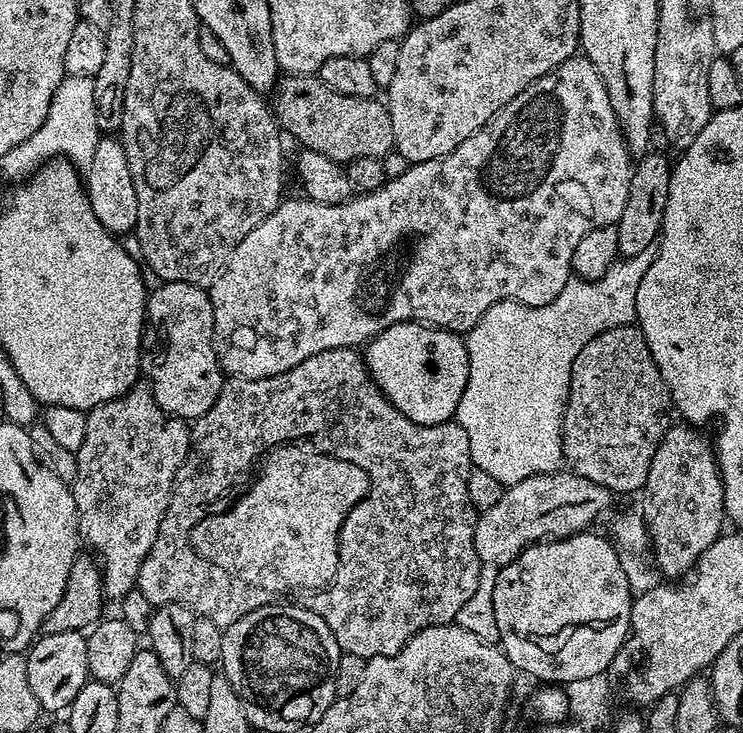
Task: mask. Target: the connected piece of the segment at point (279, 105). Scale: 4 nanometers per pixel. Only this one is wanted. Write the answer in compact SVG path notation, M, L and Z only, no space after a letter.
M312 74L285 75L275 85L275 92L276 101L270 104L275 123L296 136L301 149L326 154L341 166L358 158L383 158L393 151L392 123L387 107L381 101L379 104L379 99L338 94Z

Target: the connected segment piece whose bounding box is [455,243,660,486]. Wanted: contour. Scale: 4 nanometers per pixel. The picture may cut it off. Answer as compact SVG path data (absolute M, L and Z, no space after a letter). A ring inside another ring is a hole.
M655 243L646 246L646 250L642 250L642 254L617 259L612 268L606 270L606 274L602 274L602 278L597 280L582 280L579 278L569 280L568 285L562 290L562 294L558 294L558 298L554 298L554 302L550 302L546 306L531 308L529 304L519 304L517 300L500 300L494 306L490 306L490 310L486 310L486 314L482 314L482 318L478 318L478 322L473 328L468 329L466 333L468 381L460 404L456 408L455 419L462 426L462 430L466 430L466 438L470 438L470 454L475 467L480 468L486 474L490 474L490 478L496 478L500 484L505 486L517 484L531 476L541 476L543 472L561 471L562 465L565 463L564 451L562 450L562 422L564 421L564 407L568 401L574 358L578 358L578 350L582 350L582 346L586 346L586 342L590 342L598 334L602 334L611 328L620 328L623 324L632 324L635 321L638 282L642 282L642 274L646 274L646 270L650 270L650 262L654 262L659 249L659 243Z

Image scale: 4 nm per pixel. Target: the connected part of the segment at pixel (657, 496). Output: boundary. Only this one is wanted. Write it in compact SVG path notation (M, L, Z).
M687 422L673 423L658 450L654 450L654 462L650 462L650 474L646 474L643 496L644 526L650 544L652 540L657 566L668 578L689 575L702 554L714 546L726 525L724 487L710 436Z

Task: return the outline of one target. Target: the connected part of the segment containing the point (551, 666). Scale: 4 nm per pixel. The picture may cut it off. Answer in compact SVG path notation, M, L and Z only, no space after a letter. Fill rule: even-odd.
M585 530L575 532L572 536L553 538L547 542L531 544L529 548L523 548L515 560L503 565L497 571L496 581L494 582L494 618L498 621L498 634L500 635L498 644L508 655L508 660L511 662L513 669L520 671L521 668L526 675L540 680L536 682L543 682L548 686L565 686L580 678L593 677L594 674L602 674L611 669L612 659L616 657L618 650L624 645L624 639L628 636L634 592L628 589L628 572L624 569L619 554L616 553L617 545L611 539L609 540L604 536L595 536L592 530Z

